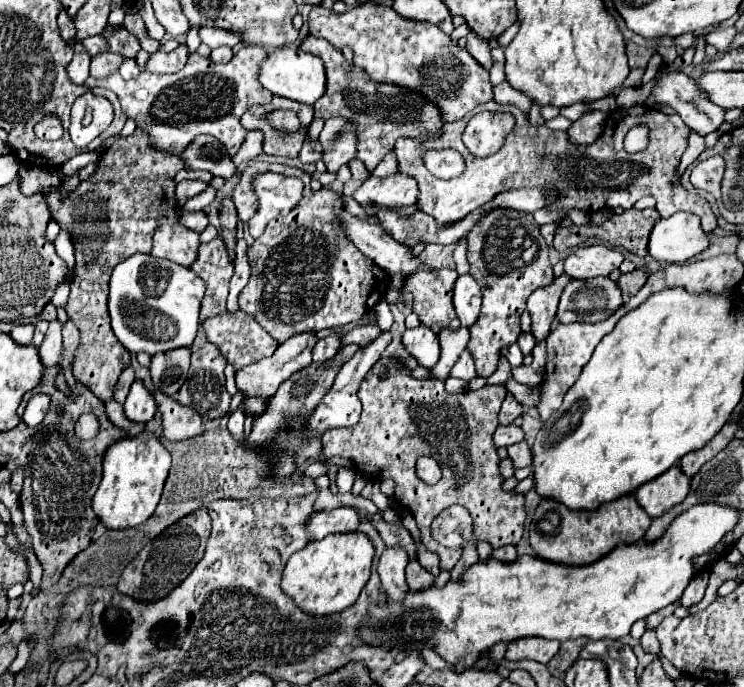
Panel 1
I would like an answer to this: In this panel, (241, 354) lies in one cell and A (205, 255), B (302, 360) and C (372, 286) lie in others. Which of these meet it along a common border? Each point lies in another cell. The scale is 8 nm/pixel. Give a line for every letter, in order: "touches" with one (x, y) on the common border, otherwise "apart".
A: touches (213, 316)
B: touches (259, 360)
C: touches (259, 325)

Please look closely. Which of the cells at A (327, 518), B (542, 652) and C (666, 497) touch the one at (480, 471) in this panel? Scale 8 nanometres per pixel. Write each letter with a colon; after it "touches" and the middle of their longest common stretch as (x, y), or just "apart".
A: apart
B: apart
C: apart

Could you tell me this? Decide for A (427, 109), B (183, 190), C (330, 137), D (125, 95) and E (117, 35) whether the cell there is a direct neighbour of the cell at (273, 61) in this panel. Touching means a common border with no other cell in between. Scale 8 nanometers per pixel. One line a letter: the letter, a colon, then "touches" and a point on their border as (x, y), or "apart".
A: touches (323, 67)
B: apart
C: apart
D: touches (257, 76)
E: apart

